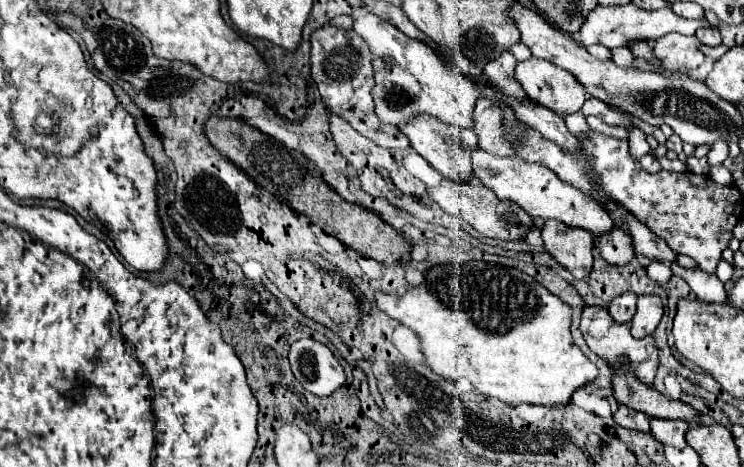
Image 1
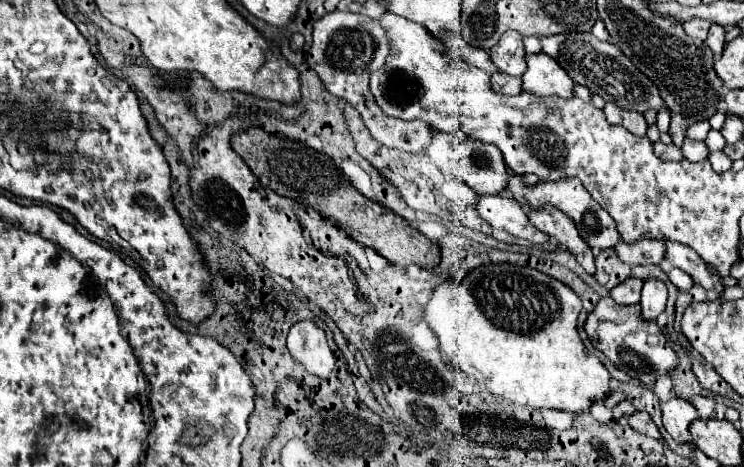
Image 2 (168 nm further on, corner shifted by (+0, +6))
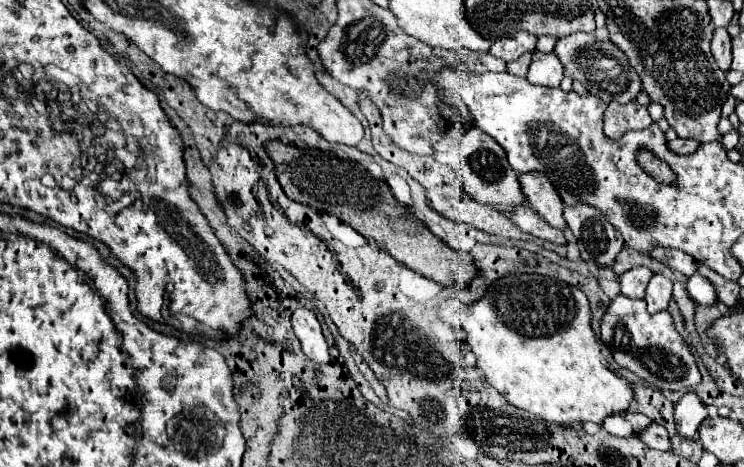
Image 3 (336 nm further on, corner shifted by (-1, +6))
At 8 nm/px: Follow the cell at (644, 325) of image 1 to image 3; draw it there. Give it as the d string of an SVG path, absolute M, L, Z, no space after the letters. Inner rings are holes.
M654 274L646 286L646 302L648 302L648 312L656 314L668 308L668 302L672 298L672 282L662 276L662 274Z

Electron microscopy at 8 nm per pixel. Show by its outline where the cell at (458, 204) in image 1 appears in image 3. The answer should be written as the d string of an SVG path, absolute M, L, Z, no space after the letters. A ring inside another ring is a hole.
M528 202L520 204L520 208L514 208L510 212L510 220L518 226L520 232L532 234L536 238L542 238L542 240L548 240L554 244L566 244L564 232L560 232L558 228L552 228L544 220L540 220Z

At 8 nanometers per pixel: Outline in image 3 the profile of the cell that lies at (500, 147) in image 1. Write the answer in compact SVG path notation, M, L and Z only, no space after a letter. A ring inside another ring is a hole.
M530 52L530 54L524 54L522 58L518 58L518 60L514 60L514 62L510 62L510 64L508 64L508 68L506 68L506 72L508 72L508 74L514 74L514 76L524 78L524 76L526 76L526 72L528 72L530 56L532 56L532 52Z

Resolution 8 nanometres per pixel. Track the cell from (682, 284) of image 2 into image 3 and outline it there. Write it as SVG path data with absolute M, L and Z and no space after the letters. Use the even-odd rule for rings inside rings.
M692 274L692 276L688 278L686 290L688 290L688 294L690 294L698 304L710 306L710 304L716 304L716 302L718 302L718 300L716 300L716 290L714 290L712 284L710 284L706 278L702 278L700 274Z

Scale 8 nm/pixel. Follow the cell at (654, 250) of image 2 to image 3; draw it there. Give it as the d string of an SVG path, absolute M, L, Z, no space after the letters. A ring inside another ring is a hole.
M654 248L650 252L650 256L654 260L660 260L662 264L666 264L670 270L680 272L684 276L690 276L696 272L696 262L692 256L688 256L686 252L680 252L676 248Z

